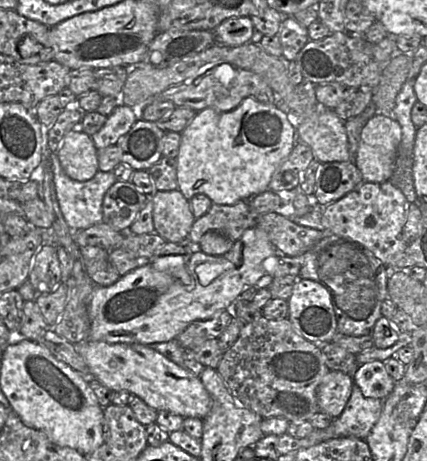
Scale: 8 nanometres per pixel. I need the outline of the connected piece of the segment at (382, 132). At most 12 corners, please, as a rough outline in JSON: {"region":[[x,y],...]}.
{"region":[[392,117],[366,122],[355,157],[364,181],[390,180],[401,138]]}

